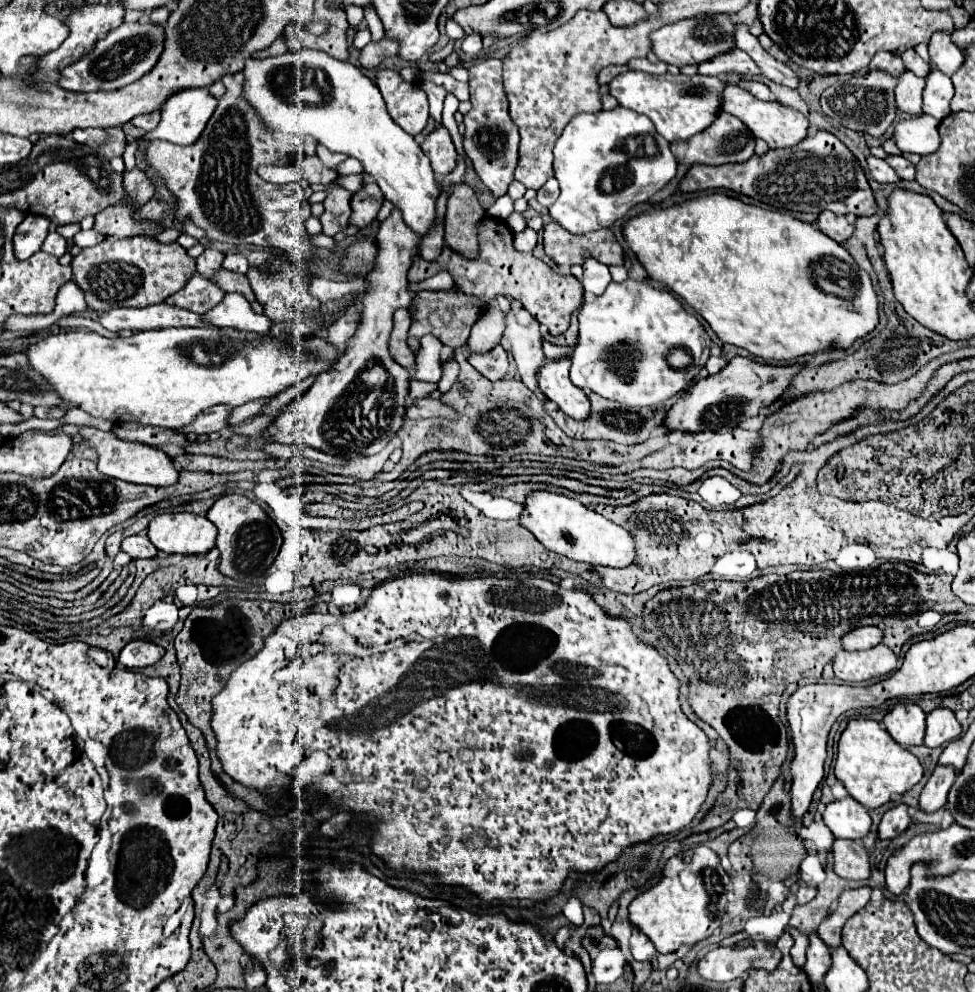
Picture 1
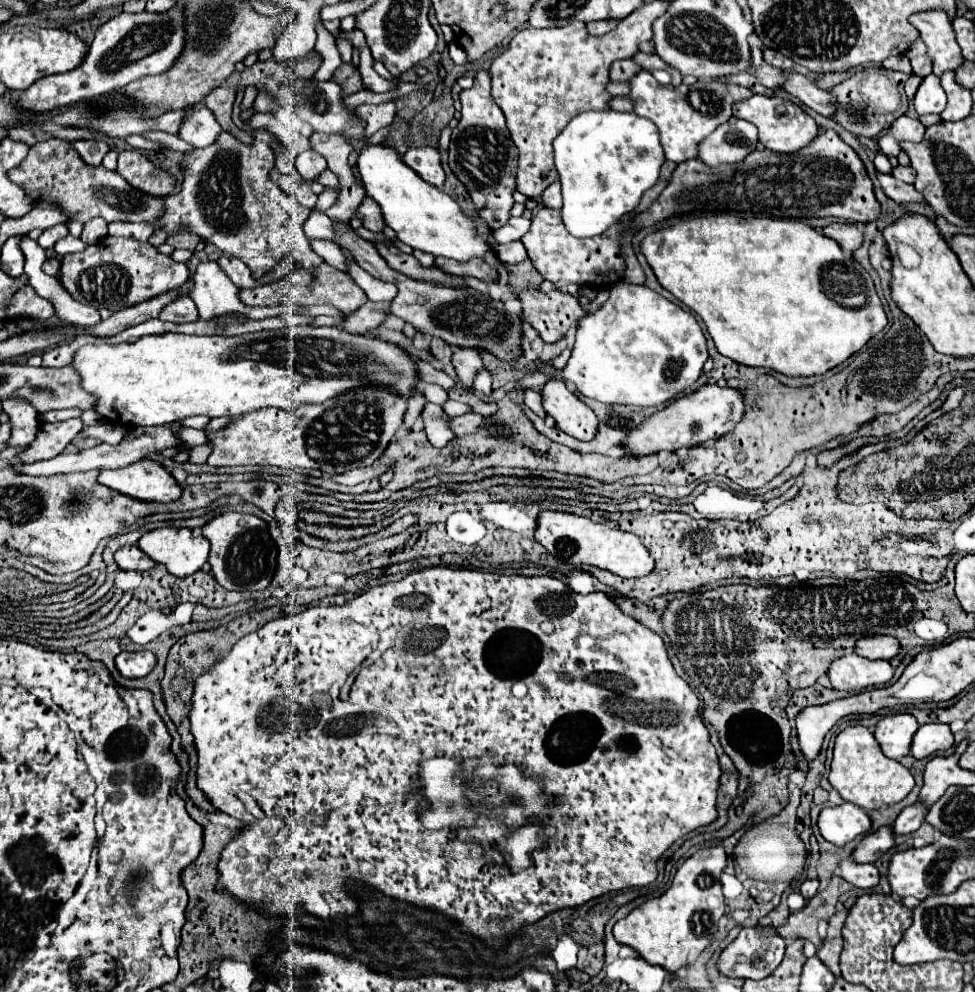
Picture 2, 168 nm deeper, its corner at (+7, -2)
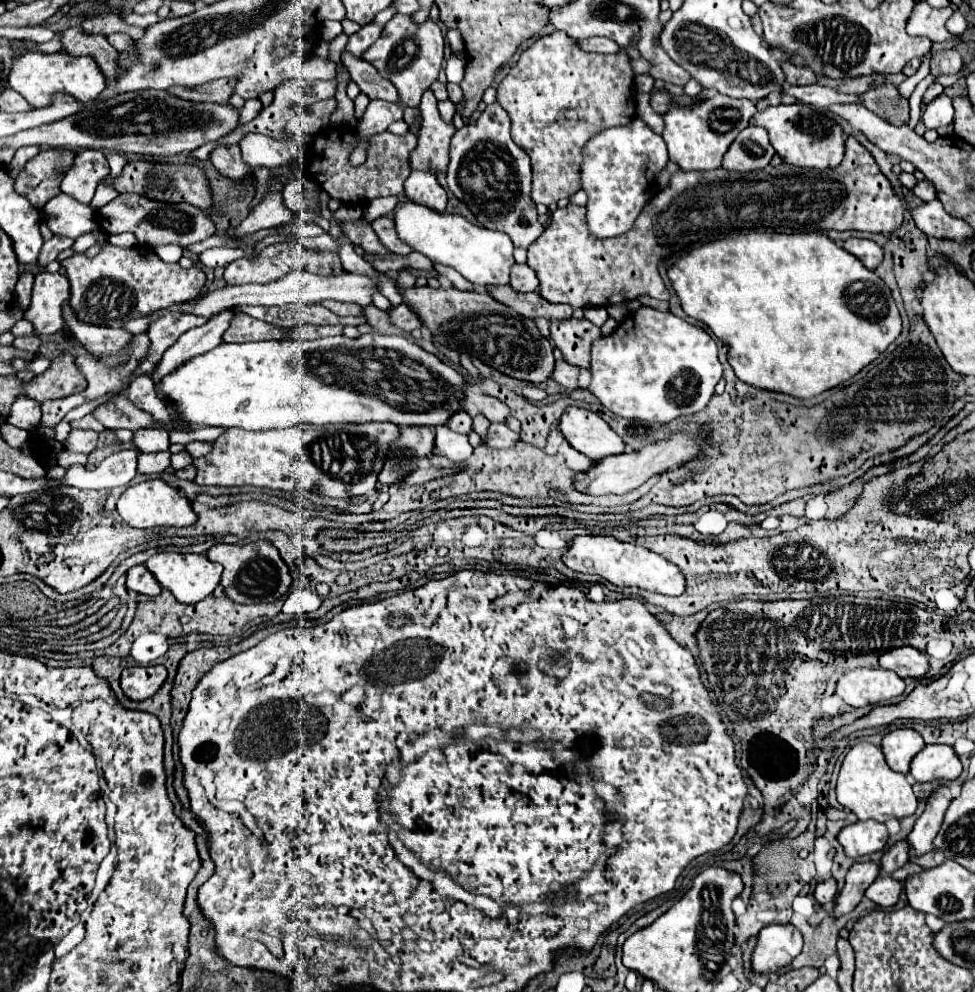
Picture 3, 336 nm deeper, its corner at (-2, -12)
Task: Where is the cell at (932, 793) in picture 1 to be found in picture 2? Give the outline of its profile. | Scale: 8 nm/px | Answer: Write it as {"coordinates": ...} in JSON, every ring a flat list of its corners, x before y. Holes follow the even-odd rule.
{"coordinates":[[912,804,908,808,904,808,900,812,900,816,896,818,894,826,892,826,892,832,896,836,904,836,904,834,912,834,920,828,920,824,924,822,924,816,926,816,926,810,922,808,922,804]]}

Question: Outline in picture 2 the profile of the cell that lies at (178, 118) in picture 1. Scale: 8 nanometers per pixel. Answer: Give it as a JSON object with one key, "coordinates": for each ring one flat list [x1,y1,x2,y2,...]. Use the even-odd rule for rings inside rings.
{"coordinates":[[192,106,186,110,184,124,180,126,178,136,196,148,204,148,216,142,216,136,222,132,214,114,206,106]]}

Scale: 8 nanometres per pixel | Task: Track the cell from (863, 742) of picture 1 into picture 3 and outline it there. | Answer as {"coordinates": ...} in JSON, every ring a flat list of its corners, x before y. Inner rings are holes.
{"coordinates":[[859,742,845,754,837,778,837,800,859,820,887,822,889,818,911,816,917,810,917,798,911,790,911,784,905,780,903,774,893,772,887,766,881,748,869,742]]}

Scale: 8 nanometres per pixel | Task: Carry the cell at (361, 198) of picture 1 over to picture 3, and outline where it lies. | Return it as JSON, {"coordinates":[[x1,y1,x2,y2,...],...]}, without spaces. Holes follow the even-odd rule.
{"coordinates":[[381,216,381,218,373,220,371,226,373,226,373,230,377,232,379,240,381,240,391,252,403,254,403,256,407,256,407,254,411,252,409,246,405,246,405,244,397,238,397,232,393,230,393,218,391,218,391,216]]}

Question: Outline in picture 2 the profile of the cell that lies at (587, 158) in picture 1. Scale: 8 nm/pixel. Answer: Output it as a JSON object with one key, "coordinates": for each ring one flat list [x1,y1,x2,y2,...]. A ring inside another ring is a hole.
{"coordinates":[[582,112,578,114,554,140,554,160,562,182,562,220,568,232,576,238,592,238,606,232,612,224,616,224,624,214,636,210,642,194,652,188,658,180,660,166,666,160,664,150,658,138,658,128,648,122,648,118,640,118,634,112]]}

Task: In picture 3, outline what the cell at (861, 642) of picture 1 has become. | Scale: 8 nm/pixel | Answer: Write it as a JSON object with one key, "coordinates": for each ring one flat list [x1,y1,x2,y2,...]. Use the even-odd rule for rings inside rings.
{"coordinates":[[901,646,901,648,895,648,895,650,889,650,889,652,881,654,879,656,879,666,887,668,887,670,893,670,901,678,907,678,907,676,921,678,929,670,927,658,911,646]]}

